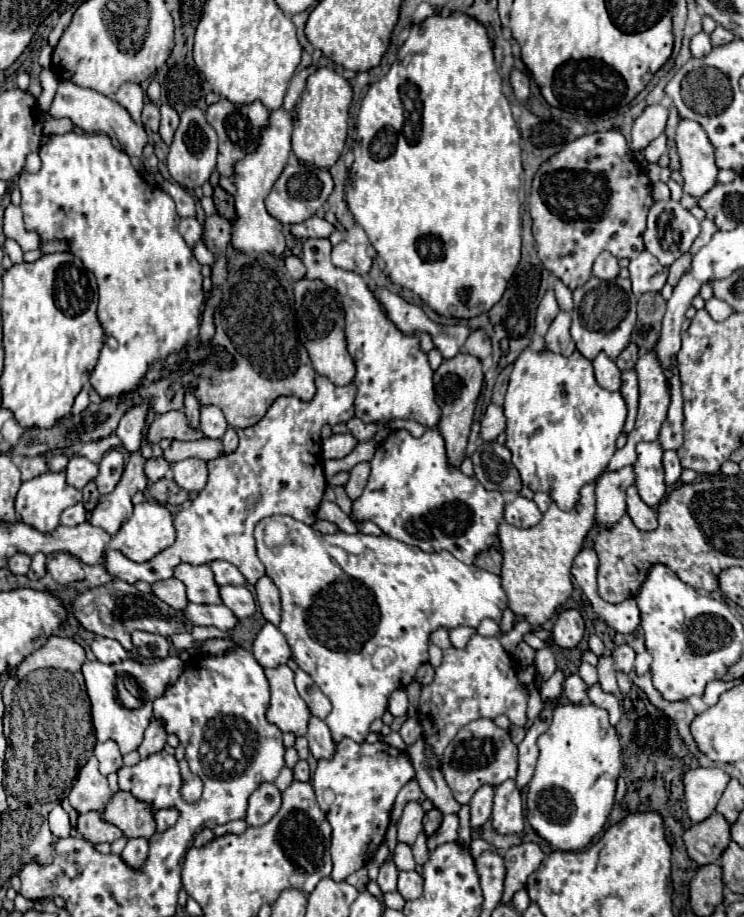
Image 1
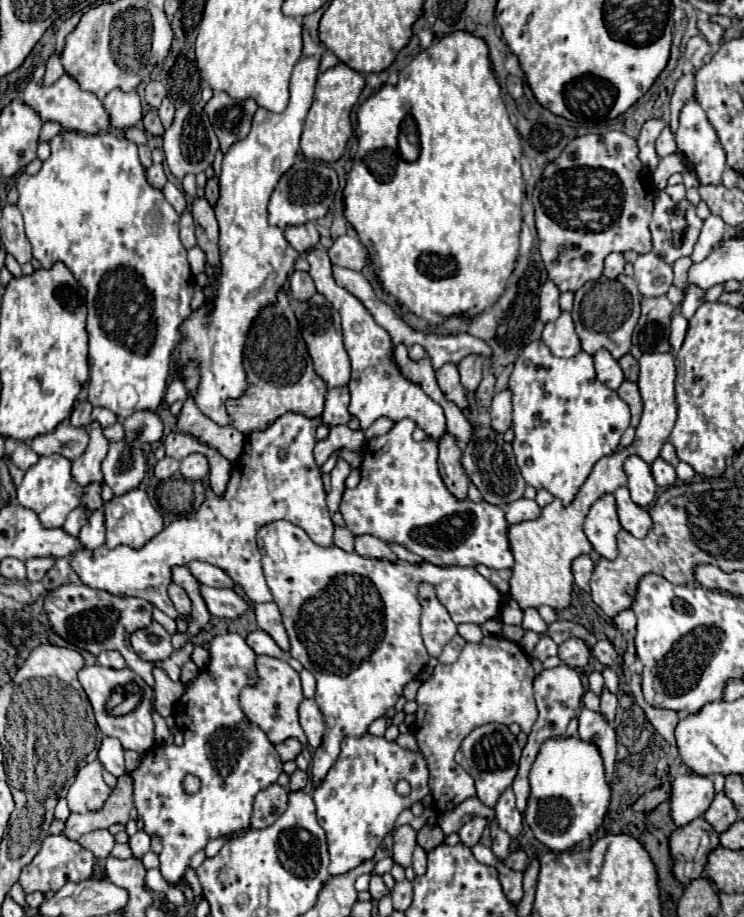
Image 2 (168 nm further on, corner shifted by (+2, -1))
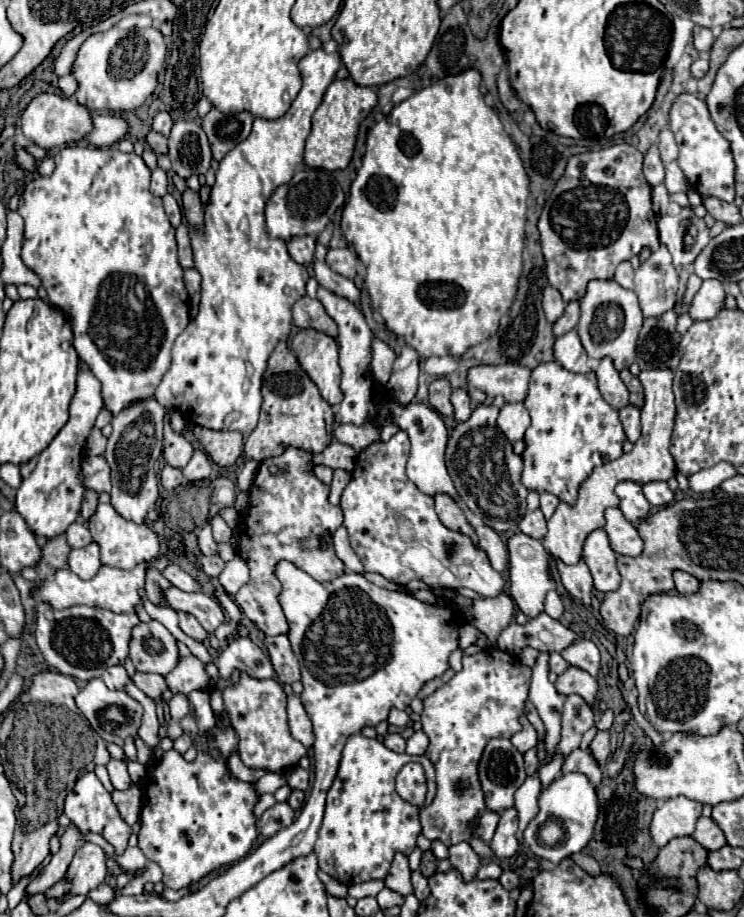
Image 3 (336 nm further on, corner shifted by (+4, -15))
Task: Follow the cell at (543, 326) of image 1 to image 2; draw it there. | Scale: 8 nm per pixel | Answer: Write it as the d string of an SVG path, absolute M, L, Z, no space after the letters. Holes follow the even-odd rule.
M547 280L539 294L539 318L543 322L551 322L551 320L557 320L559 314L561 314L559 288L551 280Z

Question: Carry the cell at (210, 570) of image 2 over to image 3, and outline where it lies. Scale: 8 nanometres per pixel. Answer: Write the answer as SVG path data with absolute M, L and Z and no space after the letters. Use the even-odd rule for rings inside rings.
M169 564L165 570L163 570L163 576L179 590L185 590L185 592L201 592L201 584L191 576L187 574L183 568L179 568L177 564Z

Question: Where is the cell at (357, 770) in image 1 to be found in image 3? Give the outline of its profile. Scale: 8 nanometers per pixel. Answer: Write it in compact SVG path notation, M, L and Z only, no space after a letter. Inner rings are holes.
M355 734L347 740L337 778L327 792L325 816L315 842L319 868L325 874L345 886L353 886L375 878L385 878L395 852L403 852L407 856L411 854L421 832L419 808L395 792L395 776L407 762L417 762L423 766L427 776L425 804L429 804L435 798L437 784L433 764L427 756L397 754L391 752L383 742L365 738L361 734Z

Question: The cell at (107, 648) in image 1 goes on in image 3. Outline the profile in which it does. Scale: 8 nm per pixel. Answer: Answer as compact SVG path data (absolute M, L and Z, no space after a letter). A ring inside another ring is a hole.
M111 666L111 668L107 668L101 678L107 684L107 688L111 688L111 690L125 688L125 684L129 682L129 676L127 676L127 672L125 672L123 666Z

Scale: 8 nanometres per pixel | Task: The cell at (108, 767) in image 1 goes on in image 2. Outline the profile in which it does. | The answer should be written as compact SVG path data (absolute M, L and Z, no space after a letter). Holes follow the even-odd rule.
M103 738L99 748L99 762L113 774L121 776L125 772L123 764L123 746L117 738Z

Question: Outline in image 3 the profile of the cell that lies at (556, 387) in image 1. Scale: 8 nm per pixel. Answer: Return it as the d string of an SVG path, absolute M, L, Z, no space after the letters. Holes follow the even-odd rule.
M547 362L539 364L539 368L531 370L531 380L529 380L529 392L527 398L523 400L525 408L529 410L531 424L525 432L525 452L521 454L523 458L523 472L521 472L521 484L527 490L533 490L537 494L541 492L551 492L555 494L561 502L565 504L575 504L577 492L581 482L593 472L593 468L611 462L623 454L621 446L627 440L625 432L619 422L619 414L615 408L611 408L599 388L597 388L597 378L593 372L587 374L573 374L561 368L557 362Z

